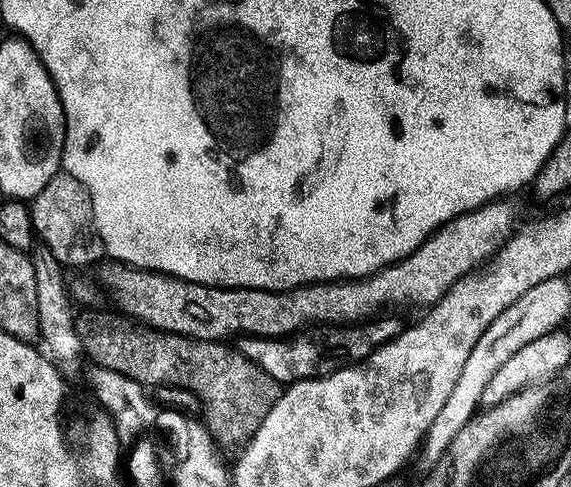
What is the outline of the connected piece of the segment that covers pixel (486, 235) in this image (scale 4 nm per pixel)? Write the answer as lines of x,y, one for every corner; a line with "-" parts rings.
494,199
479,209
460,213
446,225
434,229
433,235
413,253
360,279
299,285
288,291
225,289
221,285
200,285
110,260
109,265
100,266
101,281
126,318
200,341
224,342
238,335
288,337
306,327
356,325
388,310
385,309
388,305
434,305
459,278
488,261
515,229
513,209
505,201
508,200

